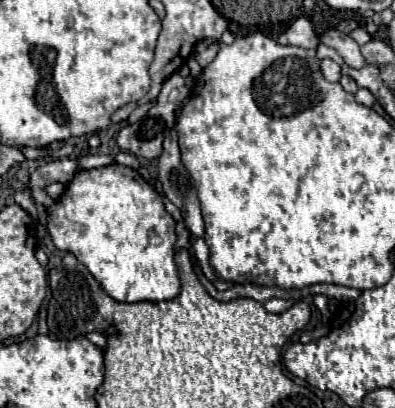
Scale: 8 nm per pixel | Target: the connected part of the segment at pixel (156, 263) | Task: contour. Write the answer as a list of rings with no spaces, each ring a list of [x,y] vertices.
[[[111,163],[107,167],[75,173],[63,195],[47,207],[47,231],[53,245],[59,251],[73,253],[115,301],[167,301],[179,295],[177,265],[173,259],[175,221],[165,211],[155,189],[131,167]]]

